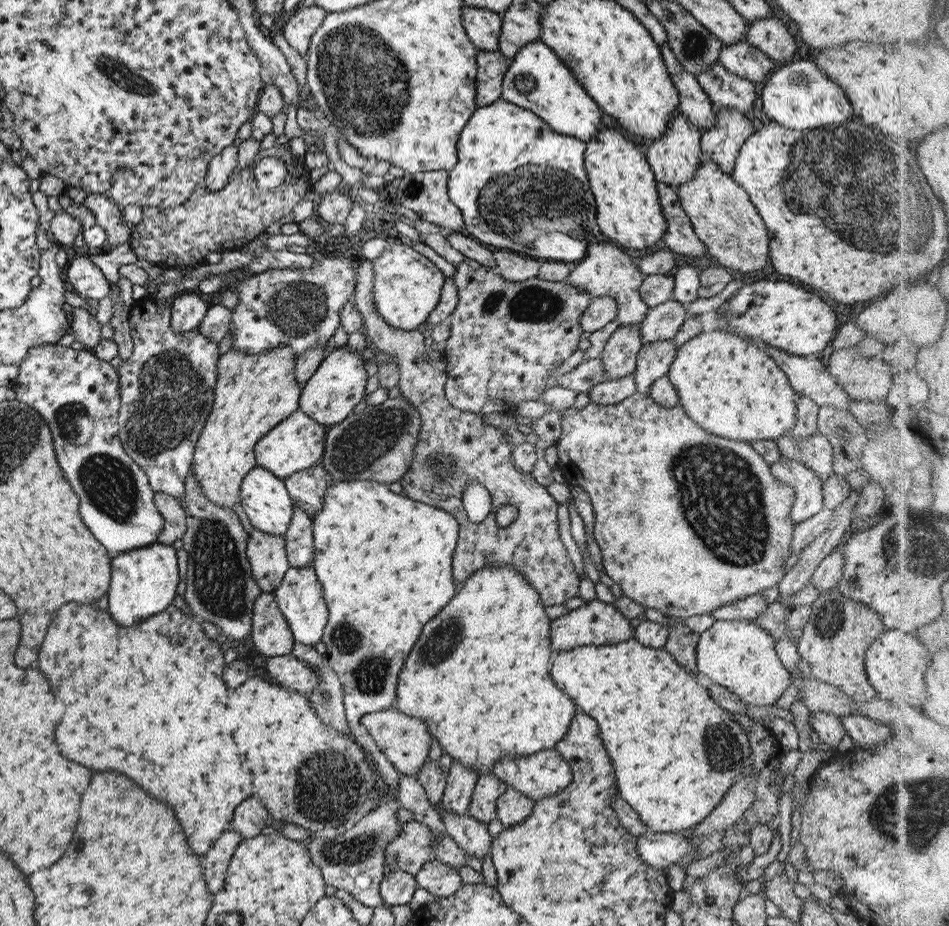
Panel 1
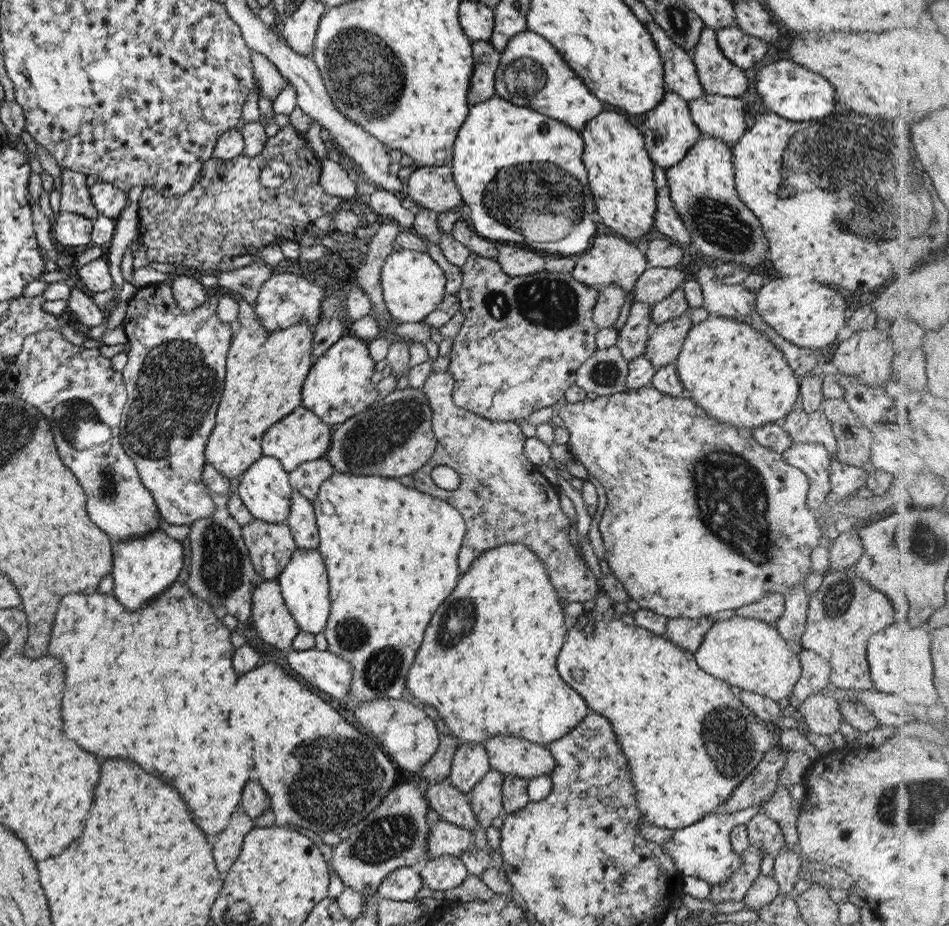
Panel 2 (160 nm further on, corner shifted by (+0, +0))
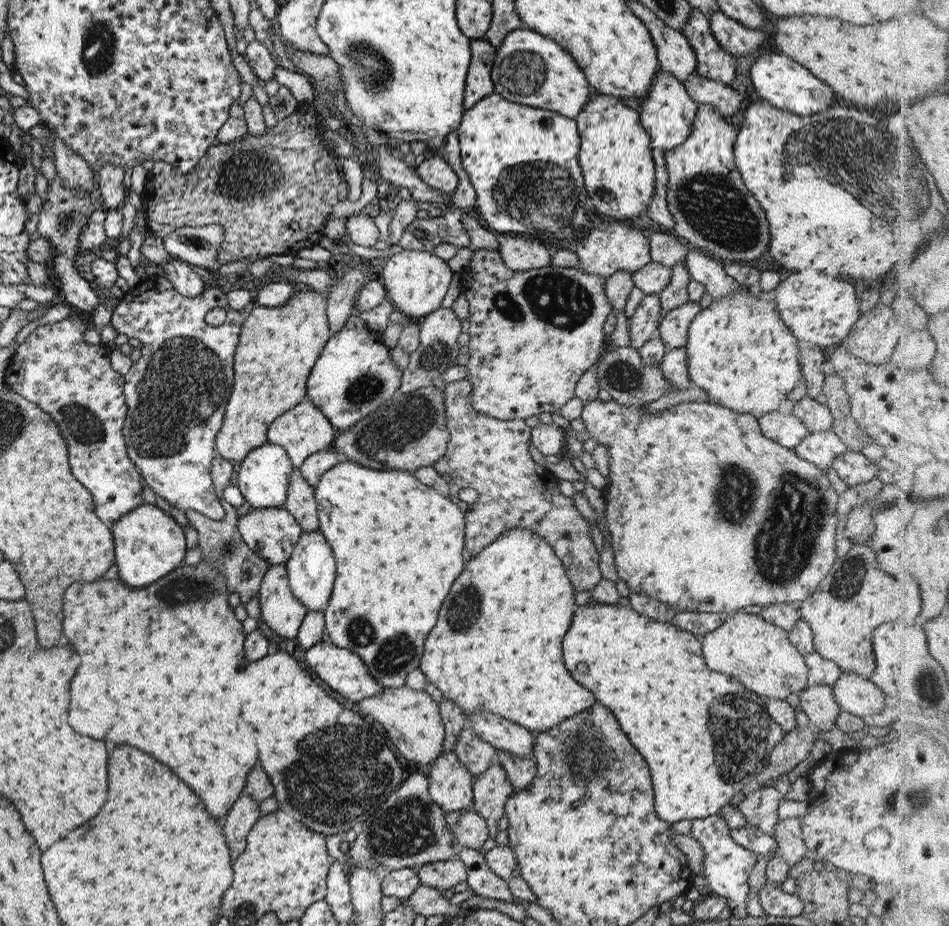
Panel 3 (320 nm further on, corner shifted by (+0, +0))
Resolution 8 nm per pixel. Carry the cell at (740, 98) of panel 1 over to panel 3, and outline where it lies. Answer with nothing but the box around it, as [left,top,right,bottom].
[680,8,735,86]

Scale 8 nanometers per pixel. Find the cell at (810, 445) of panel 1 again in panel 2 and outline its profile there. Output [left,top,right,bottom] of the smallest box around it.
[782,408,836,460]

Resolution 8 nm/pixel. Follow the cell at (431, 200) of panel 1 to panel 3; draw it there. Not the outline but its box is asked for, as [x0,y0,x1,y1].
[415,154,457,196]

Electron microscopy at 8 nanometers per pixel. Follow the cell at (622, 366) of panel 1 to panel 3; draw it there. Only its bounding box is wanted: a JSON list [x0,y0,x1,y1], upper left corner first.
[628,294,662,349]

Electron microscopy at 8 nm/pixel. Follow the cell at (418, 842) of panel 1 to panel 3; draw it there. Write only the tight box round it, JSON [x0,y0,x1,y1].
[452,811,487,851]

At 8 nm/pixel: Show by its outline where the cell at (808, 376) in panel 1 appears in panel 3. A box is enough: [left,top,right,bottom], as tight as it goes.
[684,249,743,300]

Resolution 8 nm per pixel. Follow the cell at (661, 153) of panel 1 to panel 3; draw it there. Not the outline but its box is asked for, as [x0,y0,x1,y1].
[638,68,698,152]

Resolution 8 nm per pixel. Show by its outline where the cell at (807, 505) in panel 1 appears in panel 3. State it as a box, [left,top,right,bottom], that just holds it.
[793,428,847,474]

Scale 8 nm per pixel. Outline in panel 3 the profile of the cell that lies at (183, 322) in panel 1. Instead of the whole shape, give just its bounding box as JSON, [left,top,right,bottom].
[162,257,204,297]

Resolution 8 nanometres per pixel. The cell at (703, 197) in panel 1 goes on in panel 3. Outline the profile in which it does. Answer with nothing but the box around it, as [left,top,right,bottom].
[664,104,769,263]

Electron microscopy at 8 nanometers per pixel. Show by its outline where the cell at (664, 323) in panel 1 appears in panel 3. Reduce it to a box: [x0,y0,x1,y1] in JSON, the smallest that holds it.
[658,263,690,315]

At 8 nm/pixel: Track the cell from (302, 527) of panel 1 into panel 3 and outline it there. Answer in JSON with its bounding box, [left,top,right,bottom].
[283,468,319,532]

